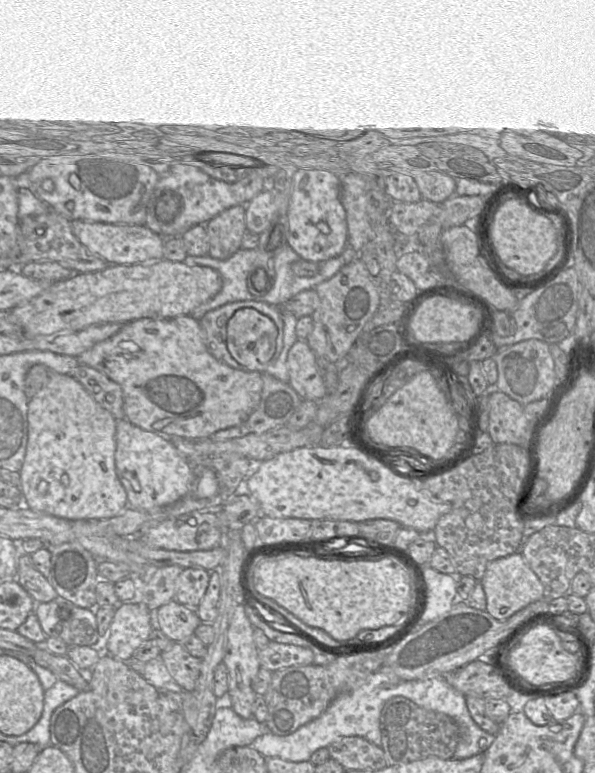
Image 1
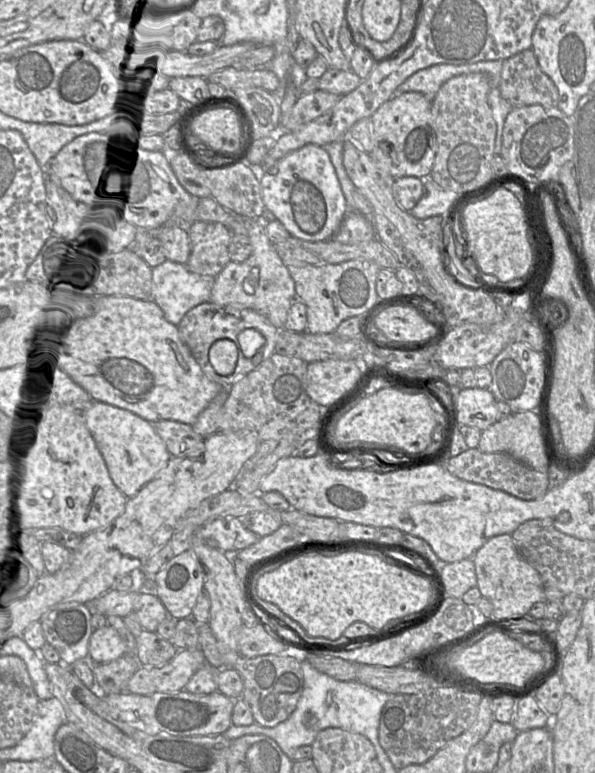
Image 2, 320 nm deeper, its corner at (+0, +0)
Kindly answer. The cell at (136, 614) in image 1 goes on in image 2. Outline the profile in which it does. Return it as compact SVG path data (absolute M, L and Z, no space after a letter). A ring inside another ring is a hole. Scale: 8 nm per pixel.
M109 625L92 632L88 650L88 660L92 665L109 663L126 654L126 646L120 635Z

